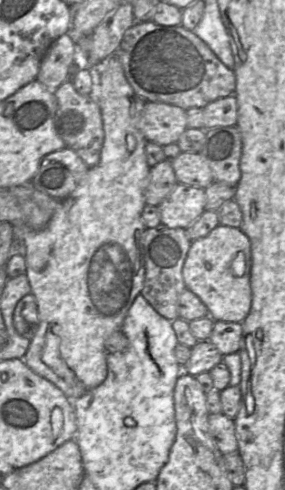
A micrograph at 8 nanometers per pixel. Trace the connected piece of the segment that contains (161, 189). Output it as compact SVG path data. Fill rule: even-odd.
M161 161L150 169L150 180L145 192L147 205L159 206L178 184L172 163Z

